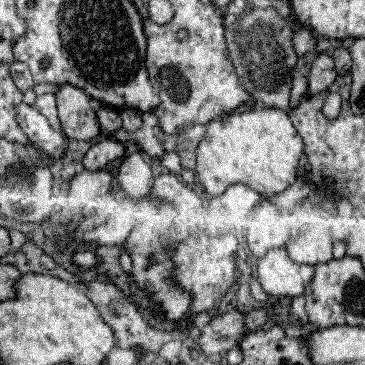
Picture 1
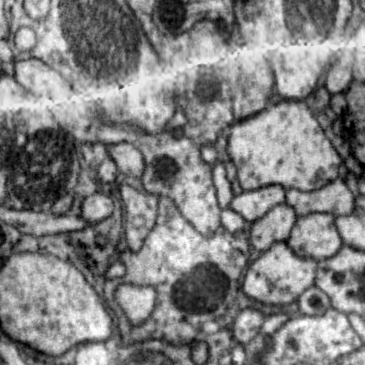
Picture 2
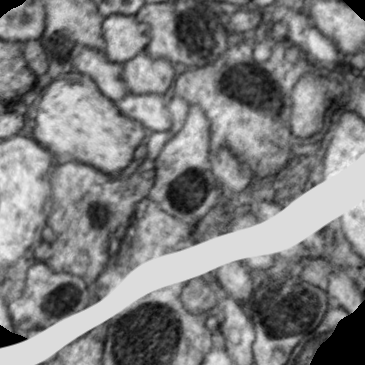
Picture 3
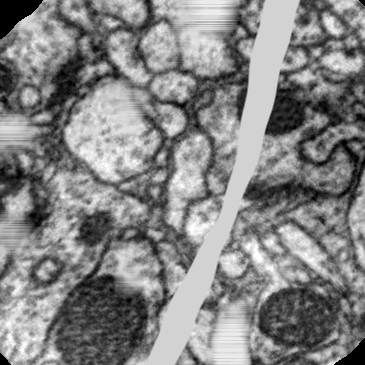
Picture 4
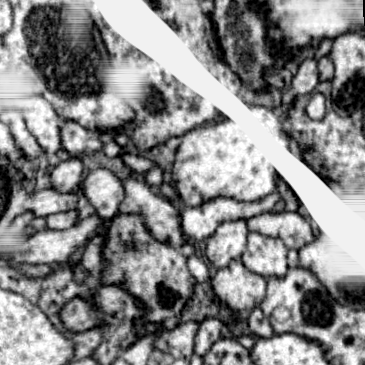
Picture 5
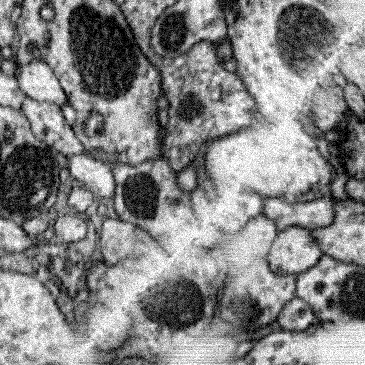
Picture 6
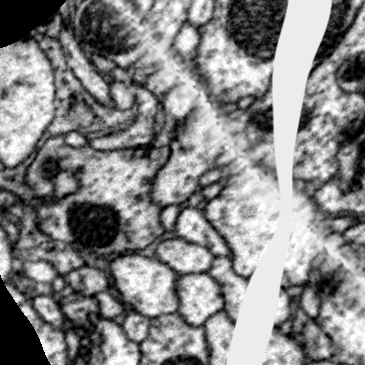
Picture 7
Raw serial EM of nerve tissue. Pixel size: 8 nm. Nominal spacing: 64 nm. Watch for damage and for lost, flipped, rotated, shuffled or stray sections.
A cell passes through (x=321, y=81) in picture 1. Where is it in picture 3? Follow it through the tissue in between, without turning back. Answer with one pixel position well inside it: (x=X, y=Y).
(x=4, y=124)

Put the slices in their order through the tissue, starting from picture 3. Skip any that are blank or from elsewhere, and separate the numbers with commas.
3, 6, 2, 7, 4, 5, 1

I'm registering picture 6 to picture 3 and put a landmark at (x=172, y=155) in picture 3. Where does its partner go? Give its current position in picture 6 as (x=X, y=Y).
(x=180, y=214)

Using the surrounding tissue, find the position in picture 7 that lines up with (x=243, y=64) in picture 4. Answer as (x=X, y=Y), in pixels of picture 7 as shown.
(x=109, y=268)

